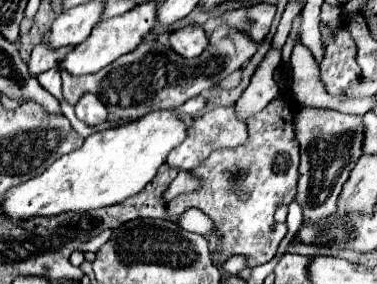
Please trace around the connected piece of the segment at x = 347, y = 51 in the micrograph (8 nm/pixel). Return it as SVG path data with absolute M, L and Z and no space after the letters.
M322 25L322 35L324 35L324 41L326 41L326 55L320 63L322 81L324 81L330 95L344 99L344 91L350 85L350 81L360 77L354 41L350 41L346 27L342 27L338 31L336 39L328 39L326 27Z

